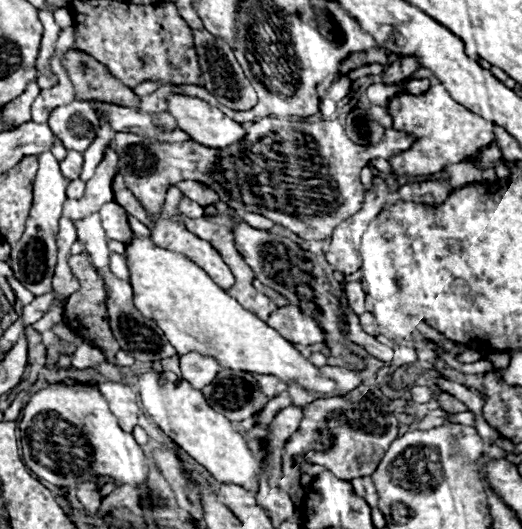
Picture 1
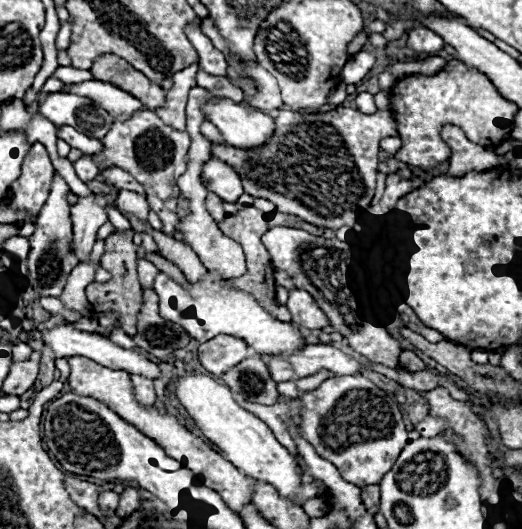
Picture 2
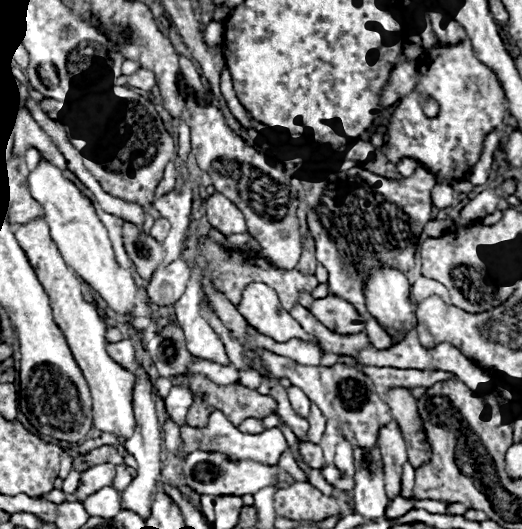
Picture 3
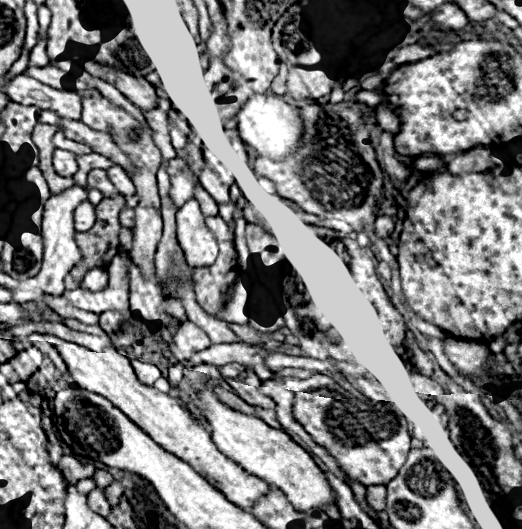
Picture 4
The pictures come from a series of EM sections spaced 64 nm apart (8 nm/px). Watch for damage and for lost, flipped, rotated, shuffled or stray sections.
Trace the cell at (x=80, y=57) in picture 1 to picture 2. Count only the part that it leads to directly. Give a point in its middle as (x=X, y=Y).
(x=112, y=69)

